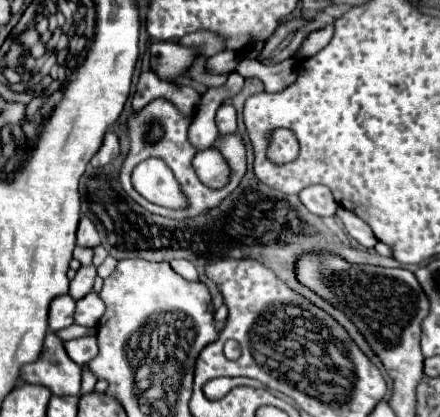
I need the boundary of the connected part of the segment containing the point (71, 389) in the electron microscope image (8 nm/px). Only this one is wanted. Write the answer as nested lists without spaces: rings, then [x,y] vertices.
[[[48,332],[42,354],[36,362],[24,364],[20,376],[28,384],[40,384],[58,396],[80,396],[80,372],[82,368],[70,360],[64,350],[64,342]]]

